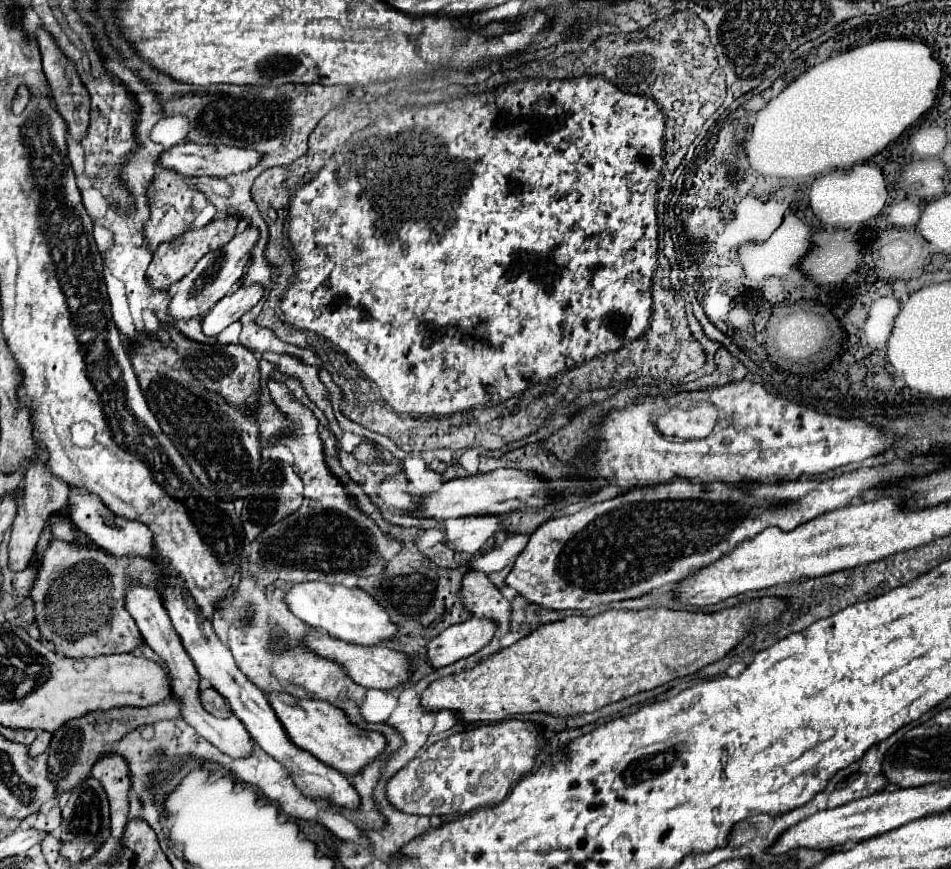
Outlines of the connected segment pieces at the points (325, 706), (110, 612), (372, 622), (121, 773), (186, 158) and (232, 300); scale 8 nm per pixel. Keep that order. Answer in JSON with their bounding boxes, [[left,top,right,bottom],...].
[[268,691,384,777],[32,533,158,659],[284,581,396,645],[92,755,128,847],[158,143,260,177],[202,287,262,337]]

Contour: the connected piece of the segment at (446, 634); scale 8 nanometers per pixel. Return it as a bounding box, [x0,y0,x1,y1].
[426,617,496,669]

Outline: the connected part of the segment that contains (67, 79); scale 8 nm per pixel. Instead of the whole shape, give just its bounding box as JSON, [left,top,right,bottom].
[38,29,88,141]

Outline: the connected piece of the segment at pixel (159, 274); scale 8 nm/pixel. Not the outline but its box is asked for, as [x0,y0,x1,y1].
[146,217,238,291]

